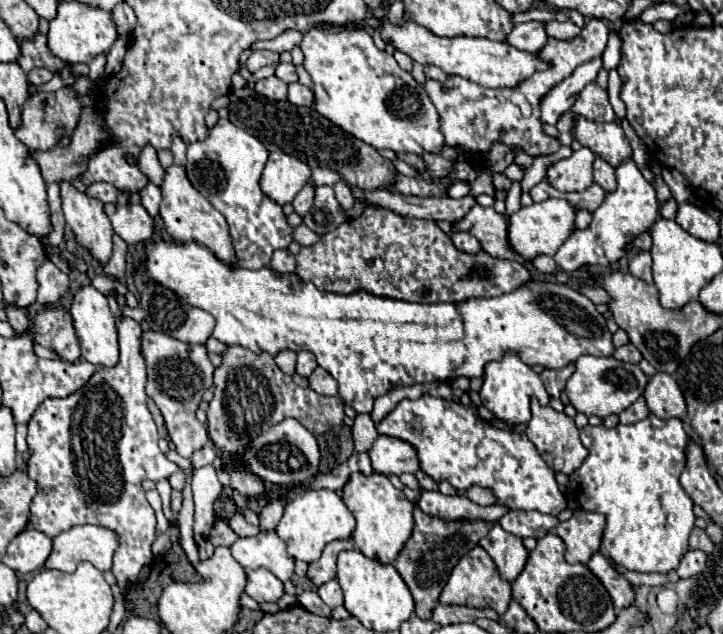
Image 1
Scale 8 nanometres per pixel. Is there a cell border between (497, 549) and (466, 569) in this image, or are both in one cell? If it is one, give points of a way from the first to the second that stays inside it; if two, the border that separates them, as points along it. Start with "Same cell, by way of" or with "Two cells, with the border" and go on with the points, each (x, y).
Two cells, with the border (478, 545), (495, 562), (499, 576), (511, 583)

